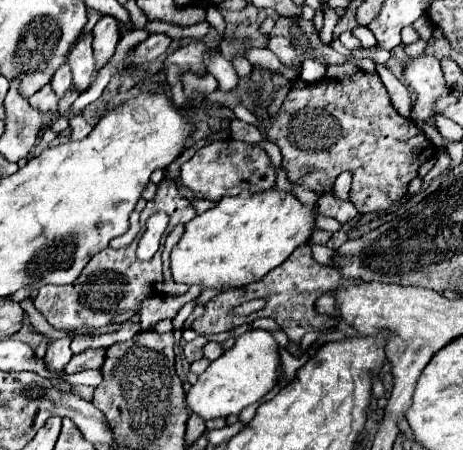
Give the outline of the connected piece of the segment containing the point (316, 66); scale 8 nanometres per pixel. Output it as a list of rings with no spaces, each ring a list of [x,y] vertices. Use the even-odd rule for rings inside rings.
[[[304,60],[302,62],[302,80],[313,83],[325,77],[326,66],[314,60]]]

